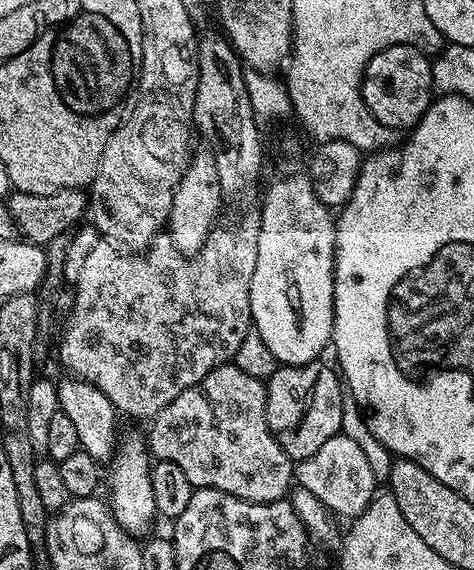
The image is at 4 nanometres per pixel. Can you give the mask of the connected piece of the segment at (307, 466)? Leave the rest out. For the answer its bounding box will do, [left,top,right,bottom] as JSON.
[294,433,378,520]

